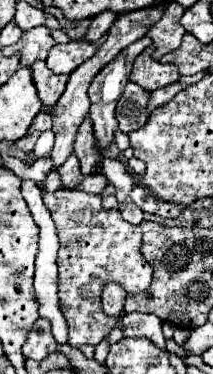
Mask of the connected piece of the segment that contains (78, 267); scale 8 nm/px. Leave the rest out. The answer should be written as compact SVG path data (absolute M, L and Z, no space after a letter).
M59 189L53 193L43 193L43 201L53 215L59 233L59 299L61 311L69 325L67 343L75 349L81 345L97 345L101 343L115 325L119 325L127 335L145 335L155 345L165 349L163 322L155 315L131 313L123 317L109 317L101 313L101 293L109 282L120 284L127 293L137 294L145 291L152 282L153 269L147 265L143 255L139 255L141 229L137 225L127 223L119 209L103 209L101 195L85 193L79 189L67 191Z

